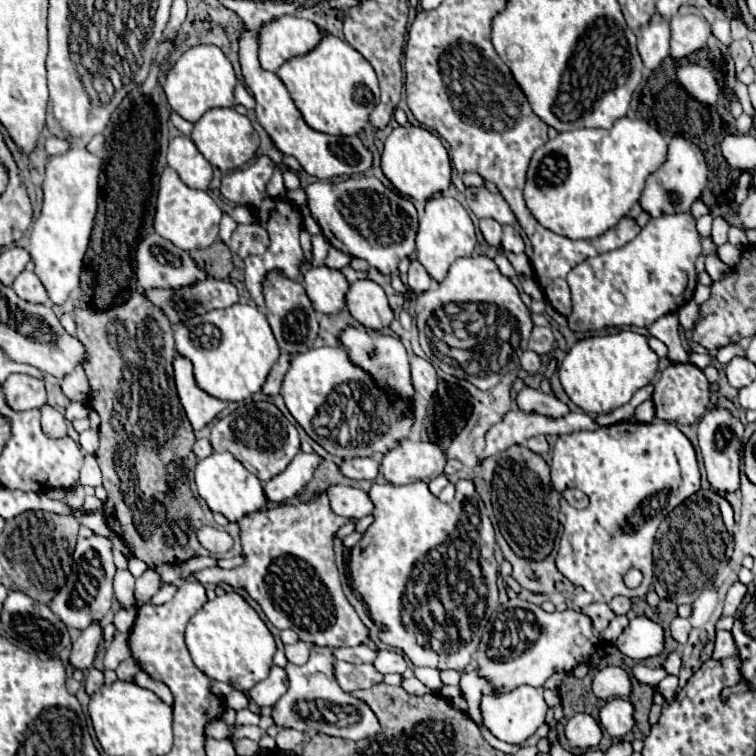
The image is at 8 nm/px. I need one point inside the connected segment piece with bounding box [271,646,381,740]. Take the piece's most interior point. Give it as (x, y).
(313, 683)

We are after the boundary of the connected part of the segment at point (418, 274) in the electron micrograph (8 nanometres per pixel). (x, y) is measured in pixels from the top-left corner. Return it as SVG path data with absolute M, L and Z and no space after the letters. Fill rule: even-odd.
M411 260L407 276L409 276L407 284L415 294L421 294L421 292L433 288L433 278L427 274L427 270L423 268L423 264L419 260Z

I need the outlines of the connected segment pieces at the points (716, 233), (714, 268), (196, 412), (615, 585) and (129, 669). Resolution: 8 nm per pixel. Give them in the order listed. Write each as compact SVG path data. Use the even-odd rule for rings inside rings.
M715 218L713 234L711 234L711 240L715 242L715 246L721 246L727 242L727 230L729 230L729 224L723 218Z
M709 254L705 260L705 266L707 266L707 272L713 280L721 280L729 272L729 266L725 262L721 262L717 254Z
M175 354L173 358L173 374L175 374L175 386L179 400L185 408L185 414L195 430L201 430L207 426L221 410L225 410L225 402L207 394L201 390L193 376L193 364L181 354Z
M655 420L651 424L621 422L595 432L573 432L559 436L551 456L551 482L555 490L579 488L591 500L585 510L577 510L569 506L567 500L561 500L561 514L565 516L565 522L555 566L569 582L593 594L595 602L609 602L613 596L641 598L649 592L653 580L651 548L655 542L655 532L661 520L679 502L697 492L701 474L691 440L675 424ZM629 568L639 568L643 572L643 582L637 590L629 590L623 584L623 576Z
M130 657L126 660L126 665L119 665L116 674L119 680L127 680L127 682L135 682L135 674L140 671L135 660Z

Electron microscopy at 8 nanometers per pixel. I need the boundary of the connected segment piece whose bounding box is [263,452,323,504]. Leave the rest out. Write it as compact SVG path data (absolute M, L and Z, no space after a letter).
M299 452L285 472L277 474L273 480L263 484L263 492L269 504L285 504L295 498L313 478L313 472L321 466L323 458L315 452Z

